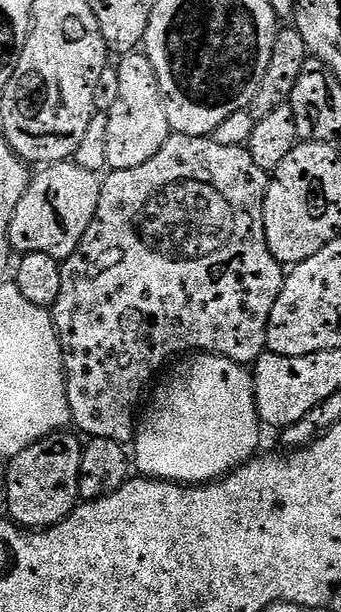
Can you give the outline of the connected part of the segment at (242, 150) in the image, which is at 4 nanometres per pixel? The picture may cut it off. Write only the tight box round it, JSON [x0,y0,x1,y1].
[51,134,287,444]

